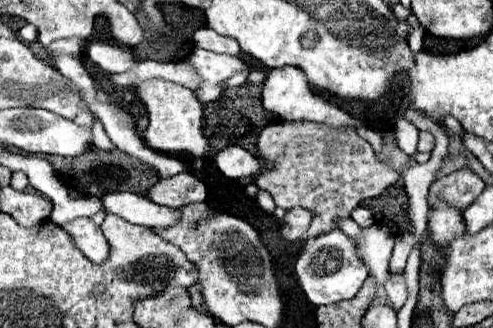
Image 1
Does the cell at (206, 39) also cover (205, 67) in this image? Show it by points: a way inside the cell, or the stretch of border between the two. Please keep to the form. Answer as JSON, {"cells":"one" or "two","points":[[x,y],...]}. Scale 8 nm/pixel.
{"cells":"two","points":[[194,47],[199,47],[200,49],[207,49],[216,53],[233,55],[236,57],[240,56]]}

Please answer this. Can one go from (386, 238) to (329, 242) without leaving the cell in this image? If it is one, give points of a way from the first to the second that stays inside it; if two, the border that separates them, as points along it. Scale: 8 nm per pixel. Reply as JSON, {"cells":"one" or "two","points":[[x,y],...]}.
{"cells":"two","points":[[339,230],[342,230],[350,239],[356,242],[356,253],[360,261],[366,265],[369,276]]}

